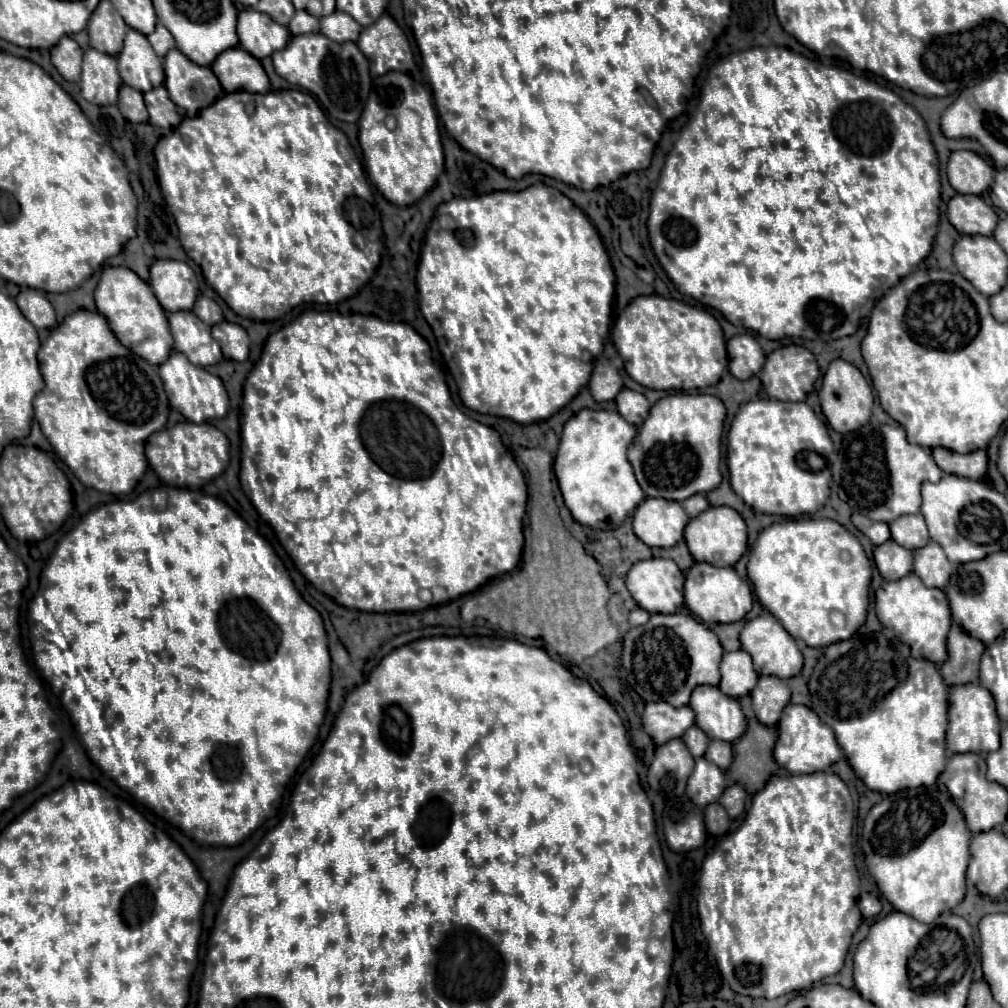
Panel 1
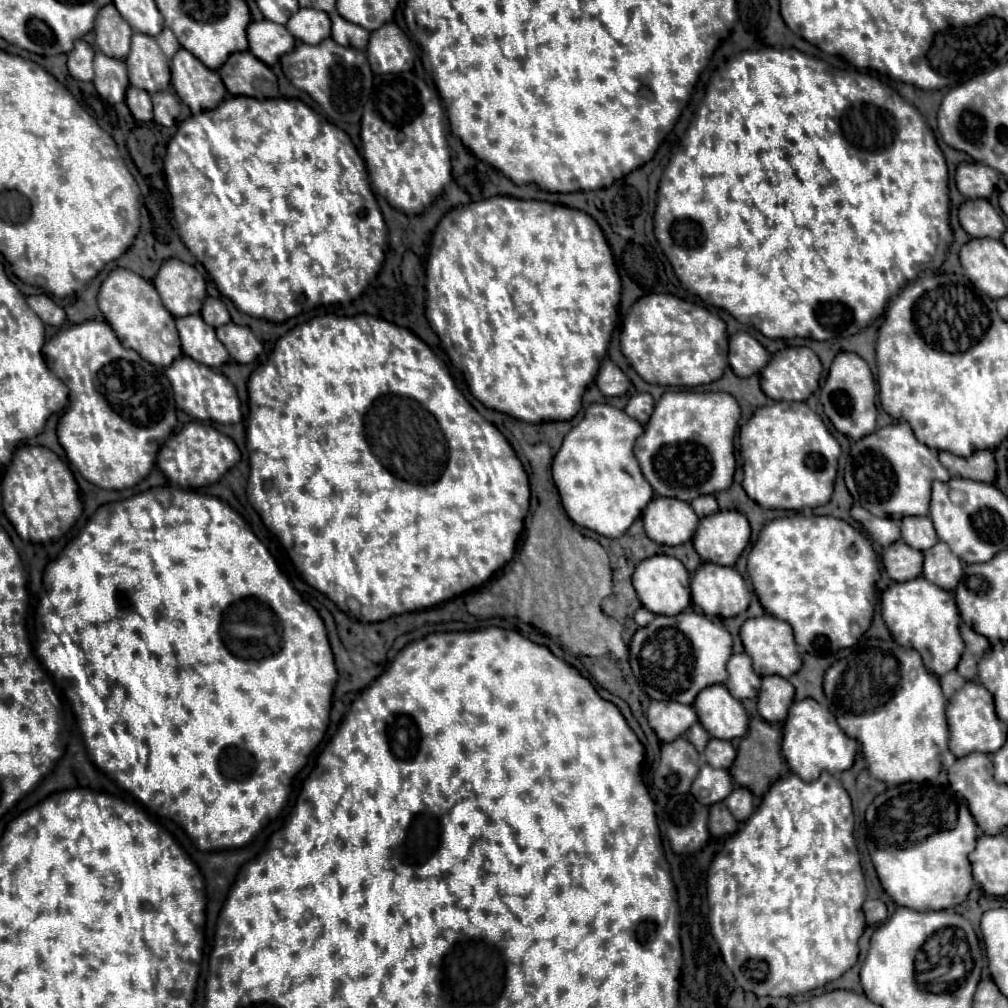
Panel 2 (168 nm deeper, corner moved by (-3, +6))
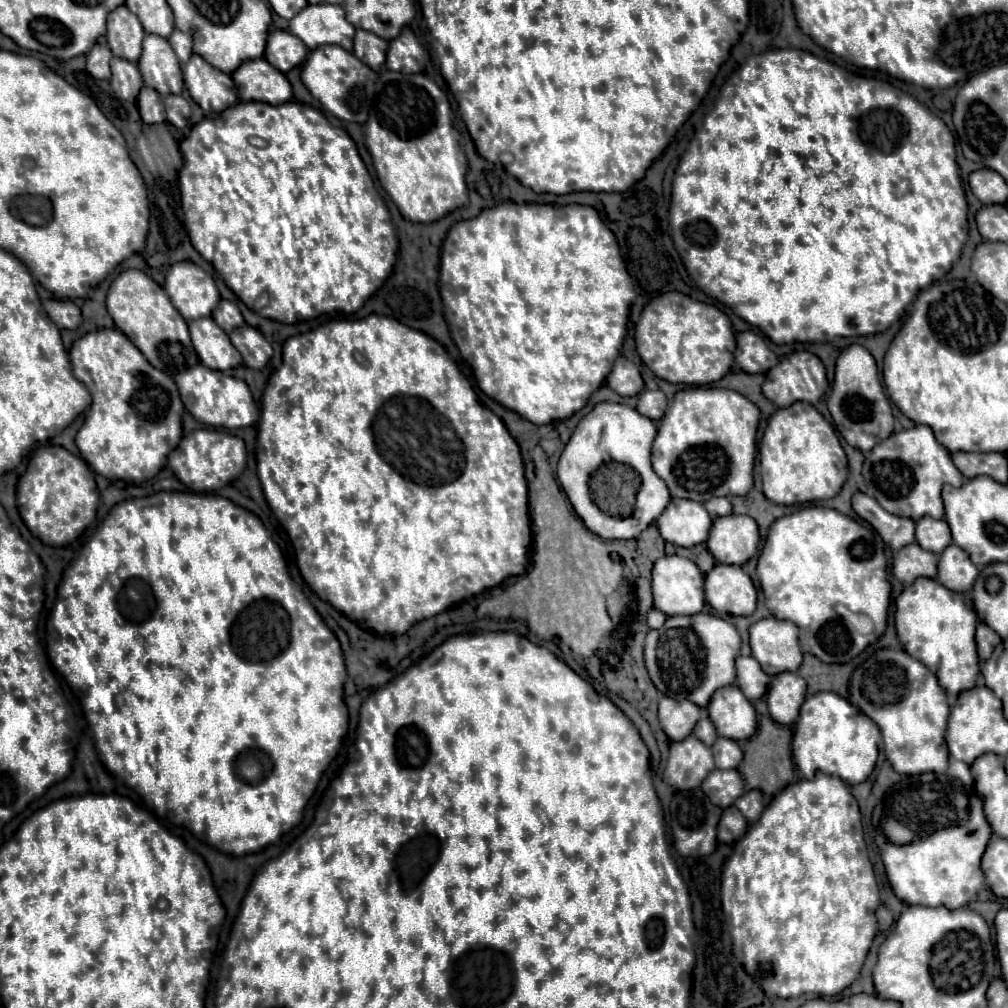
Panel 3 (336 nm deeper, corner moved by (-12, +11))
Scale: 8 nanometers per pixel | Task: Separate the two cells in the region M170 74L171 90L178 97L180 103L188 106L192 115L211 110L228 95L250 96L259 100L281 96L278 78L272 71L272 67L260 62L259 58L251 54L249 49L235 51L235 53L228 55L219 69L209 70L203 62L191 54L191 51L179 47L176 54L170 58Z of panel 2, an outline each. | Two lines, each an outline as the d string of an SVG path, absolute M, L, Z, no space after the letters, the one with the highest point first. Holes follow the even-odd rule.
M179 47L176 54L170 58L171 90L178 97L180 103L188 106L192 115L201 114L205 110L211 110L228 96L226 86L216 70L209 70L203 62L195 58L191 51Z
M249 49L228 55L216 71L228 95L250 96L259 100L281 96L272 67L260 62Z

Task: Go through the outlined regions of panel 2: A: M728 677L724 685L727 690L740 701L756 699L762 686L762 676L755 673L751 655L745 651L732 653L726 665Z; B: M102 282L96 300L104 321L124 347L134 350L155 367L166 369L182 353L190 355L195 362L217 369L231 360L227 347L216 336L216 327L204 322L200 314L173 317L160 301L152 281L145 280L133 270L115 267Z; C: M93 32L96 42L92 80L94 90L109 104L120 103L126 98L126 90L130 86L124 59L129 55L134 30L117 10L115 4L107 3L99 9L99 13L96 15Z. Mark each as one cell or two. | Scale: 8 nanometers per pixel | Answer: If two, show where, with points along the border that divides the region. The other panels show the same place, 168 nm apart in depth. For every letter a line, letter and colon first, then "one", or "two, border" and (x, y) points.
A: one
B: two, border (176, 319), (175, 327), (182, 352)
C: two, border (96, 50), (110, 55), (123, 61)

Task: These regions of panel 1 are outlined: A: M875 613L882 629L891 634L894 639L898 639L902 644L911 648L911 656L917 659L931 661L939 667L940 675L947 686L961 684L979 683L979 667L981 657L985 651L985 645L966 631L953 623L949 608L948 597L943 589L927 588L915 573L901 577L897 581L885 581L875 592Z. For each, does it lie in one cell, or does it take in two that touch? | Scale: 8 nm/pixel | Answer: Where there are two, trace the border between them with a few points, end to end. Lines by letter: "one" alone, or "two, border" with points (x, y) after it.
A: two, border (952, 622), (946, 636), (947, 655), (938, 666)

